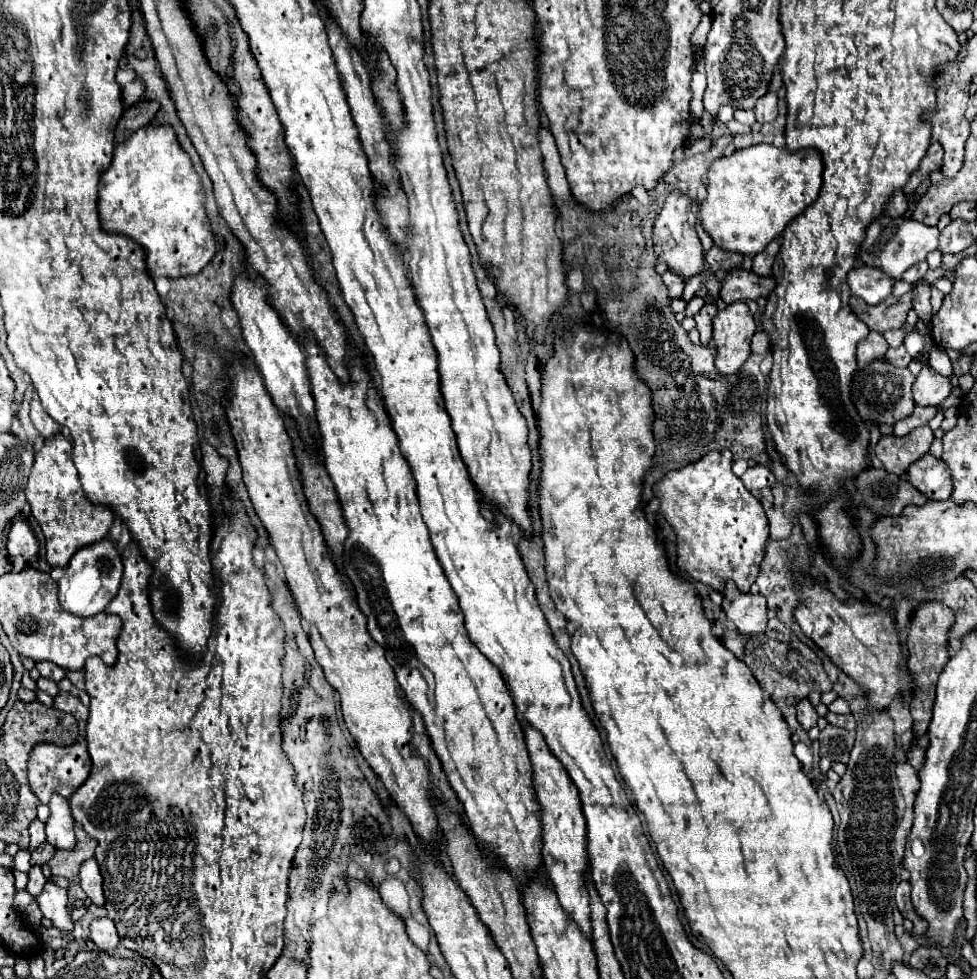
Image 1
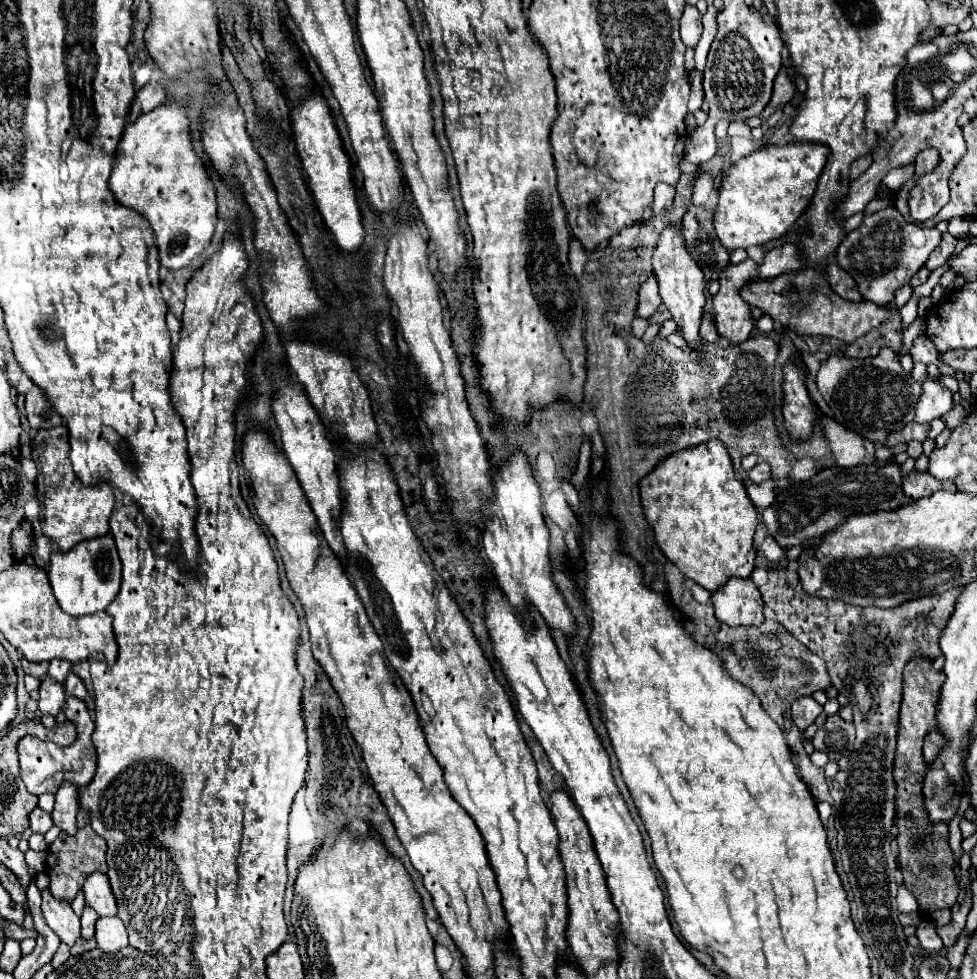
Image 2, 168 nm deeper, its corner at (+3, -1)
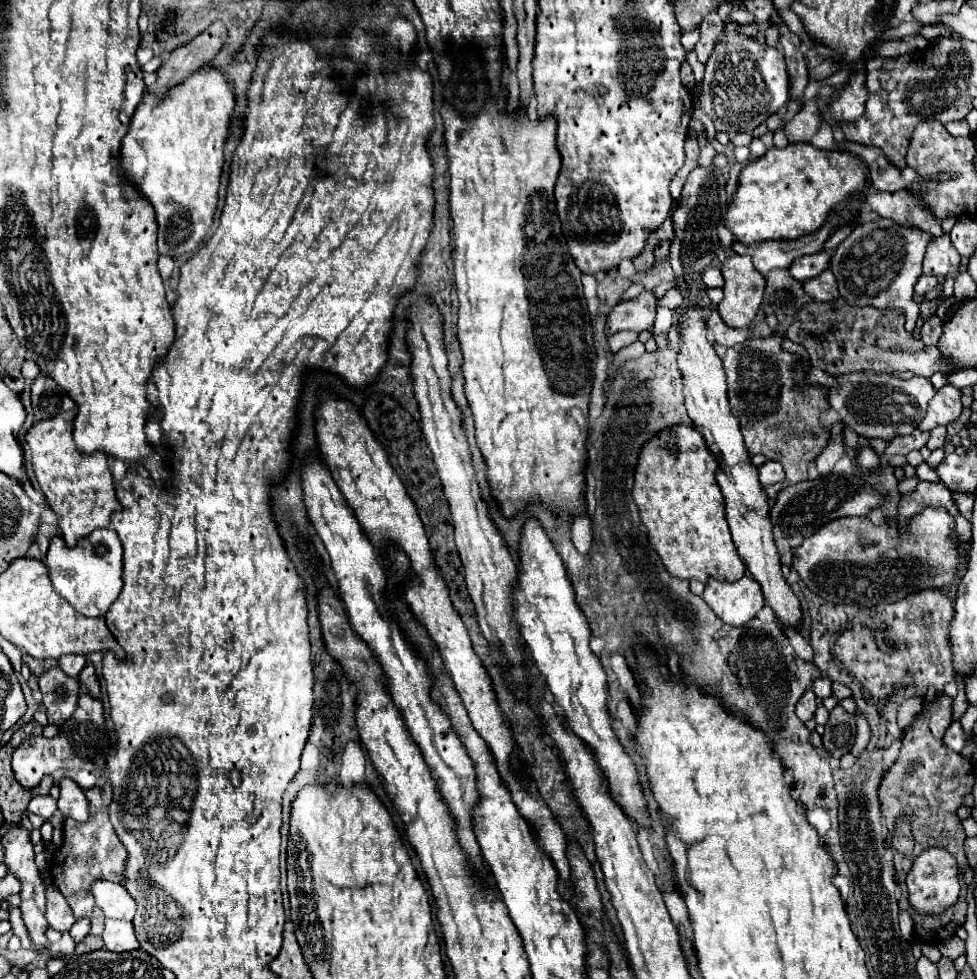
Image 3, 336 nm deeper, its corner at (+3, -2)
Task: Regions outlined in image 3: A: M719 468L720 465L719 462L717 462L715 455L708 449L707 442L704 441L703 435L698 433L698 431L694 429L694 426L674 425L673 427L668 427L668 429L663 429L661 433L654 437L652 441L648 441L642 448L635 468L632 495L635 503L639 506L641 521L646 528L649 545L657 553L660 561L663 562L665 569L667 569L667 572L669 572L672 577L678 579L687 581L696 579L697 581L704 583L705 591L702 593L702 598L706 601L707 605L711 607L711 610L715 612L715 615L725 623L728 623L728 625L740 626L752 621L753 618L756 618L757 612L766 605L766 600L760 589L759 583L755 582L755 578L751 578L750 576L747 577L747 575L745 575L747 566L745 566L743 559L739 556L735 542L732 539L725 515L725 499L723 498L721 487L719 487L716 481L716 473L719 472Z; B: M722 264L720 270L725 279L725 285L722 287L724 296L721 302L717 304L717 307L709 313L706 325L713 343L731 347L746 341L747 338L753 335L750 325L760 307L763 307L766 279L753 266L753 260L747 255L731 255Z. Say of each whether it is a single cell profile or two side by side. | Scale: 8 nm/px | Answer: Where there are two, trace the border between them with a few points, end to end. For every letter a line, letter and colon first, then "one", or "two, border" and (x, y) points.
A: two, border (745, 575), (730, 582), (710, 577), (706, 584)
B: two, border (716, 308), (720, 318), (728, 326), (732, 328), (749, 328)

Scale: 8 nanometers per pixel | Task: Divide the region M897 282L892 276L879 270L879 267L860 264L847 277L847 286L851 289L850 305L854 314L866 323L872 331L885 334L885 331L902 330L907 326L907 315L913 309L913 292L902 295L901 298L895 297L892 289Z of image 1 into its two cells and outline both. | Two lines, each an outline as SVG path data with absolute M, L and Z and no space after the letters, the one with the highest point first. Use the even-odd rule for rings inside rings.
M860 264L847 277L847 286L851 294L862 298L870 305L881 303L892 293L897 282L892 276L879 270L879 267Z
M912 291L901 298L891 294L881 303L870 305L864 299L852 295L850 305L854 314L866 323L870 330L885 334L885 331L902 330L907 326L907 315L913 309L913 298Z

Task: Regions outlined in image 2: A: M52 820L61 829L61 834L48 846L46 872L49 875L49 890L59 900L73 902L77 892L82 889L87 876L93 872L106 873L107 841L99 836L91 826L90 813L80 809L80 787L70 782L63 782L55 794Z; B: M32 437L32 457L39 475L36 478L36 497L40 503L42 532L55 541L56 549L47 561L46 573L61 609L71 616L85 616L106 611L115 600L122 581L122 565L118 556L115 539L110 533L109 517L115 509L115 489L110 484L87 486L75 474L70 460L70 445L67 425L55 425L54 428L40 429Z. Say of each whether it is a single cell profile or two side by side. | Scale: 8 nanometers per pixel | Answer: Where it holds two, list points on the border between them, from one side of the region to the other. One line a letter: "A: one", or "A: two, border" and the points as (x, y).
A: two, border (81, 810), (76, 815), (77, 831), (73, 834), (61, 831)
B: two, border (109, 533), (83, 539), (65, 551), (56, 548)

